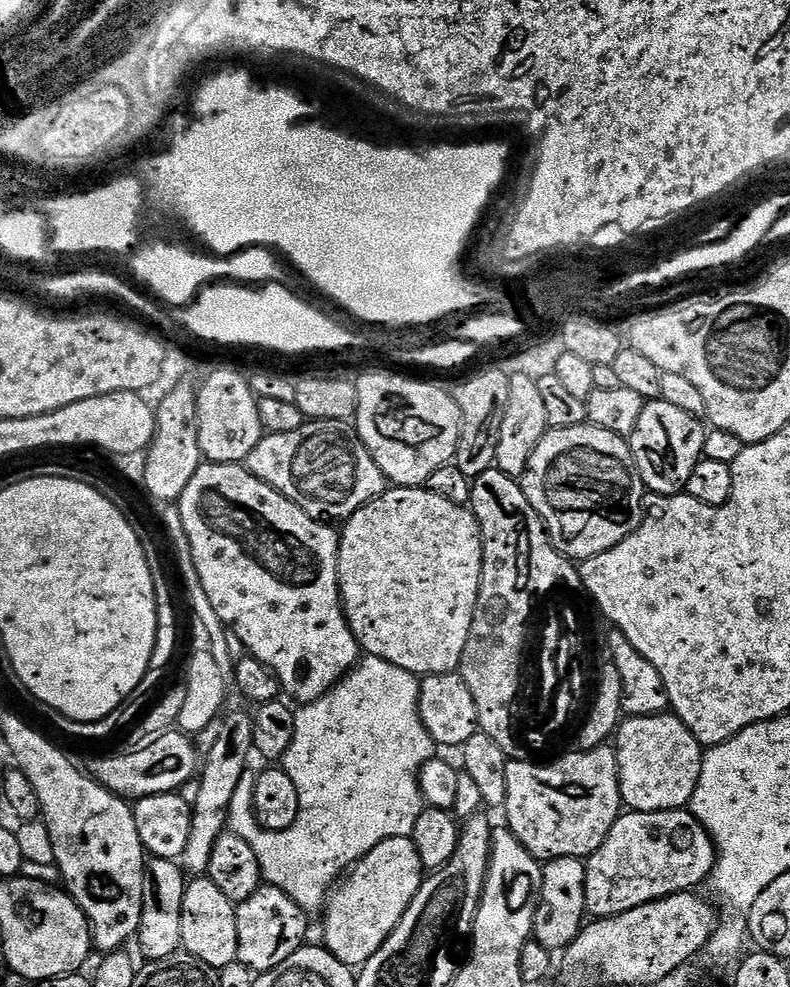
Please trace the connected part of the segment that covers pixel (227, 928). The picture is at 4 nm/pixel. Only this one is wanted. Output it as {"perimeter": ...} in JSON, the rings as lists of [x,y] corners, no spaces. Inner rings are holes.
{"perimeter":[[[192,878],[187,881],[182,898],[182,938],[183,951],[194,958],[206,962],[214,969],[225,968],[237,963],[238,926],[236,925],[236,905],[214,882],[207,878]]]}

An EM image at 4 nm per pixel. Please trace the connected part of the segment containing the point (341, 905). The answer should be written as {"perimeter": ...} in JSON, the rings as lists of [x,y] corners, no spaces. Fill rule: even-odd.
{"perimeter":[[[411,836],[390,838],[374,846],[374,850],[362,857],[329,895],[322,912],[323,947],[349,968],[359,969],[367,960],[374,958],[374,954],[378,954],[386,938],[390,938],[398,922],[402,922],[425,879],[426,869]]]}

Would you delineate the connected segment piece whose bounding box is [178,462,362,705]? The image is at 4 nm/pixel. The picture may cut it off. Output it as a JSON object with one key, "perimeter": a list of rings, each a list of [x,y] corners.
{"perimeter":[[[201,463],[200,469],[190,478],[190,486],[182,490],[178,501],[182,516],[182,526],[185,527],[186,538],[189,539],[192,551],[193,564],[197,568],[198,578],[201,579],[202,587],[214,606],[215,613],[221,618],[229,633],[245,648],[244,652],[249,657],[256,659],[276,676],[283,695],[293,701],[300,700],[301,705],[313,704],[323,698],[335,684],[339,684],[353,668],[357,667],[362,660],[362,649],[344,616],[344,605],[340,602],[340,537],[331,523],[323,520],[310,518],[306,510],[302,510],[290,498],[286,498],[278,490],[274,490],[266,482],[262,482],[254,473],[249,472],[243,463],[239,464],[213,464]]]}

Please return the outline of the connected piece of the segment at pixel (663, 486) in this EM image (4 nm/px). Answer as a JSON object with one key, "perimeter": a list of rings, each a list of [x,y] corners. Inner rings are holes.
{"perimeter":[[[665,400],[647,401],[642,415],[638,417],[638,426],[634,426],[630,437],[632,457],[645,489],[658,496],[675,496],[683,493],[690,482],[690,474],[694,474],[694,466],[698,466],[704,455],[704,443],[707,437],[706,424],[701,417],[686,414],[686,410],[678,410],[678,406],[673,406],[671,402]]]}

